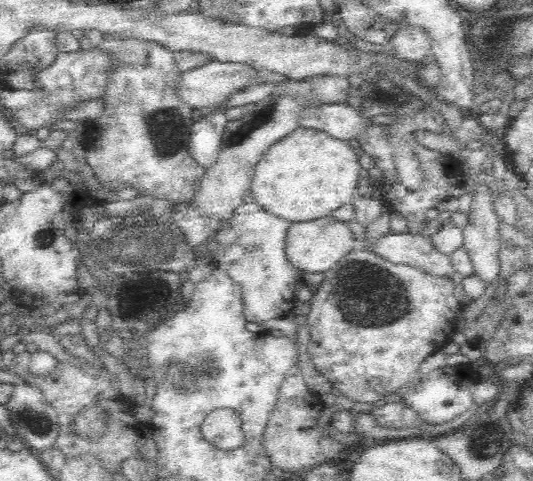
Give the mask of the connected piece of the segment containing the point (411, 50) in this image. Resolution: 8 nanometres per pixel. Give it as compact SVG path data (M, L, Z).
M395 25L389 47L395 57L408 63L423 62L431 58L431 38L418 25Z

